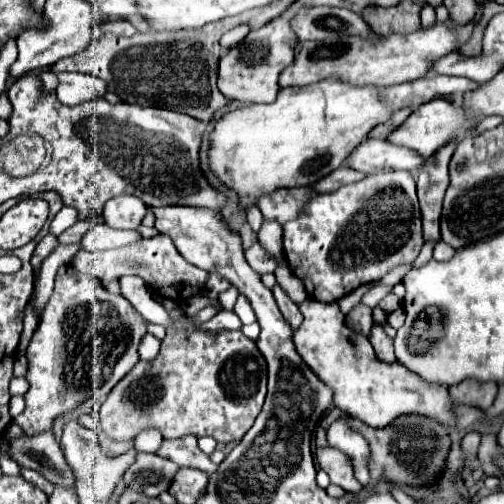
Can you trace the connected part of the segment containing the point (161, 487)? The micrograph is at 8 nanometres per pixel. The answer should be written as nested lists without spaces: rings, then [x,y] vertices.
[[[137,453],[135,461],[125,469],[123,481],[129,489],[147,497],[157,497],[167,491],[179,465],[157,457],[155,453]]]

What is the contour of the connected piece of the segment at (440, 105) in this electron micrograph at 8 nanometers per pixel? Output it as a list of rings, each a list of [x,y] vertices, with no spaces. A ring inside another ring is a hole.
[[[433,99],[429,103],[419,105],[395,131],[391,131],[387,135],[387,141],[393,143],[393,145],[399,145],[399,147],[407,147],[421,157],[429,157],[439,147],[443,147],[447,141],[463,137],[471,127],[473,127],[473,123],[469,119],[465,119],[461,101],[449,103],[449,101],[443,101],[443,99],[439,99],[439,101]]]

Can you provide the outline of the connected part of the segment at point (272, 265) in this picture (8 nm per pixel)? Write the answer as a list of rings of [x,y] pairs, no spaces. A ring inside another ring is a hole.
[[[255,243],[251,249],[247,249],[245,251],[245,257],[247,257],[247,261],[251,263],[251,267],[257,271],[257,273],[267,273],[267,271],[273,271],[273,269],[277,269],[277,263],[275,263],[275,259],[259,245],[259,243]]]

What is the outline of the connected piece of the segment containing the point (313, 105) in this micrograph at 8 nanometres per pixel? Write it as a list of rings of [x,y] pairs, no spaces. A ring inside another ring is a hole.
[[[327,79],[307,87],[279,89],[279,95],[273,103],[253,103],[239,107],[235,111],[225,113],[215,123],[207,151],[209,169],[225,187],[233,189],[239,195],[239,207],[243,213],[247,213],[247,207],[257,205],[257,199],[261,195],[275,193],[277,189],[313,185],[337,167],[341,167],[347,153],[351,153],[351,149],[359,145],[375,125],[387,121],[391,111],[393,109],[387,109],[387,105],[379,101],[379,89],[371,85],[359,89],[343,85],[337,79]]]

